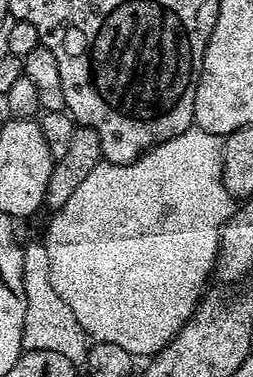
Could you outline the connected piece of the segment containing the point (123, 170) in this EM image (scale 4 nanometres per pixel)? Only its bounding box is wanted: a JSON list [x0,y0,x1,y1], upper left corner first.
[43,127,235,358]

